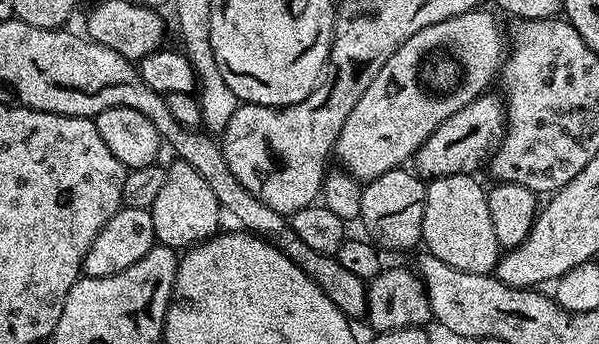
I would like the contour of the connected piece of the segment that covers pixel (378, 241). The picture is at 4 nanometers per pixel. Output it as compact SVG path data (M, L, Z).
M405 167L394 168L380 174L380 178L369 181L363 187L360 210L361 223L366 223L369 239L379 249L419 247L424 222L426 184L423 177Z

